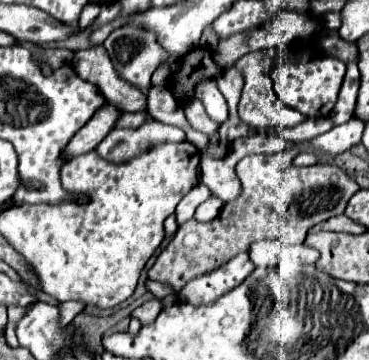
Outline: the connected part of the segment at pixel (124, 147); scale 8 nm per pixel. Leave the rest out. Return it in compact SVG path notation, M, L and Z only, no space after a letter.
M150 119L138 129L112 129L108 137L96 147L96 151L100 157L110 159L112 163L124 163L132 159L132 155L166 141L186 141L186 135L178 127Z

